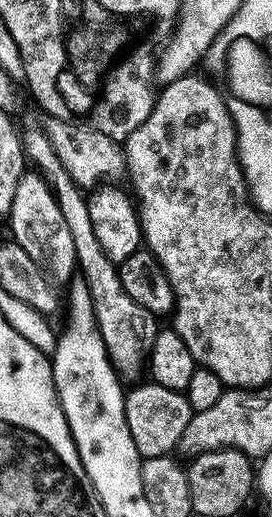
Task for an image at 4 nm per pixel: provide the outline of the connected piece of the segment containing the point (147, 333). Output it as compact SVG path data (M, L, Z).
M92 229L82 240L77 240L76 258L78 259L77 271L85 278L88 290L92 294L98 335L100 343L106 348L107 358L114 365L114 371L123 377L136 375L141 368L143 371L147 363L150 347L160 330L159 321L151 312L132 302L132 298L128 298L128 290L124 290L120 282L118 269L100 246L100 238L96 238L95 229Z

